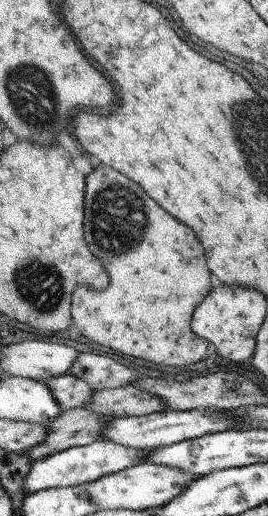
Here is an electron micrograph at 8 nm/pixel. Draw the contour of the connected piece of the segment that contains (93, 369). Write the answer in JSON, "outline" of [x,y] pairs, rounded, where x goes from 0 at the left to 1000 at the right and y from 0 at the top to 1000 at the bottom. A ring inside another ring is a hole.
{"outline":[[[310,682],[291,690],[257,723],[328,740],[340,754],[354,756],[481,748],[519,734],[500,715],[403,688]]]}

